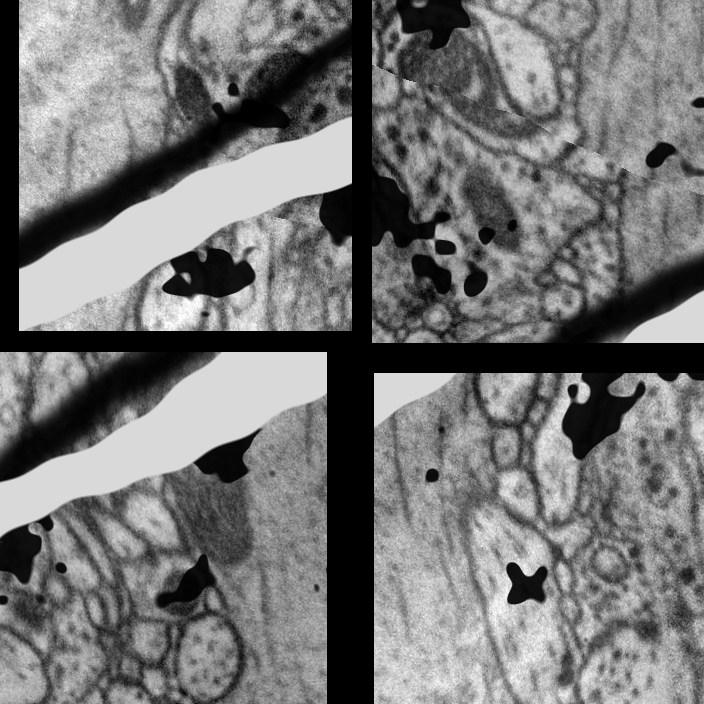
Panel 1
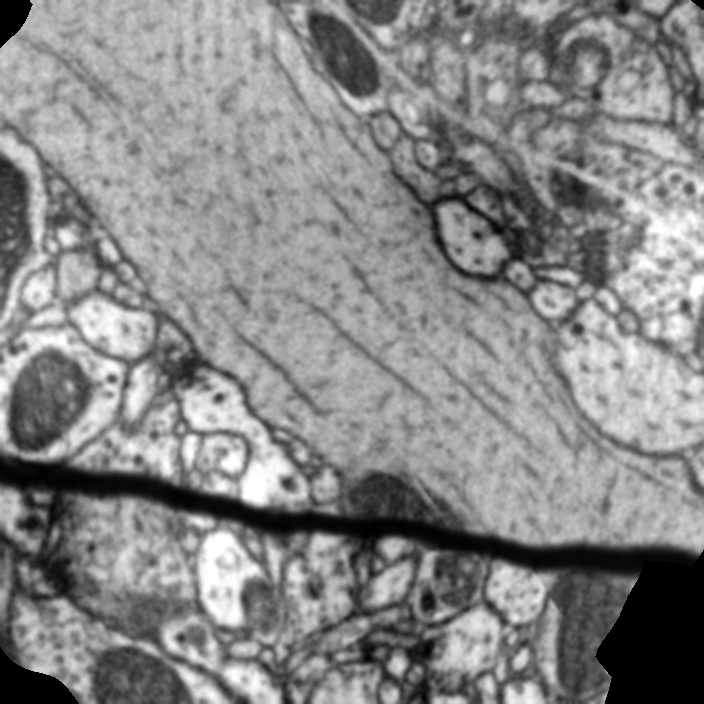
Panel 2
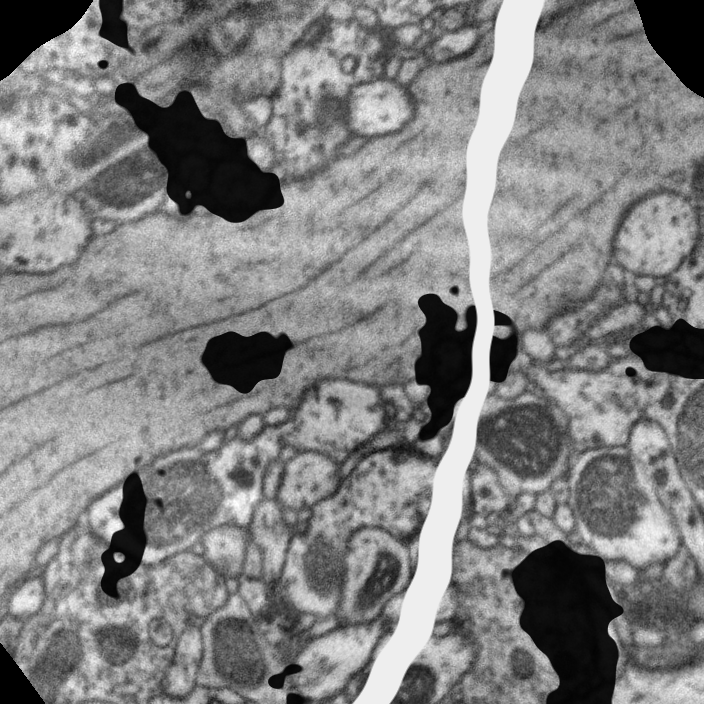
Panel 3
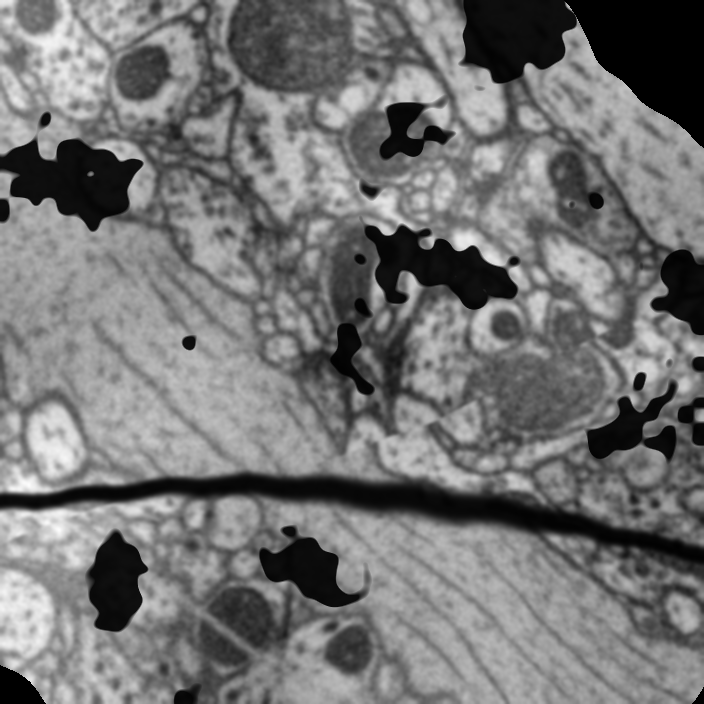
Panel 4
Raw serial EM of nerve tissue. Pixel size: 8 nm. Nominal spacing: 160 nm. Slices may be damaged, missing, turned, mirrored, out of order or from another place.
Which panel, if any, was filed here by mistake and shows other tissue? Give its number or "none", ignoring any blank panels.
none

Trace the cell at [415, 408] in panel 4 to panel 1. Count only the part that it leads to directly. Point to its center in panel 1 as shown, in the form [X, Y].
[523, 57]

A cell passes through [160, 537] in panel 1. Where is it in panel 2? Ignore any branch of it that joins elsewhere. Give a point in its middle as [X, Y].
[396, 582]

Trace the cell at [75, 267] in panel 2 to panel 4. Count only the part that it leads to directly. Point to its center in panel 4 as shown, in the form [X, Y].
[558, 480]

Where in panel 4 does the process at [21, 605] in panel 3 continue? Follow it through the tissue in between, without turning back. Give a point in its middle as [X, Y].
[684, 614]

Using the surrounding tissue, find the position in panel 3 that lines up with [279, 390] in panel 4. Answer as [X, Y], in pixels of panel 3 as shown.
[409, 323]

